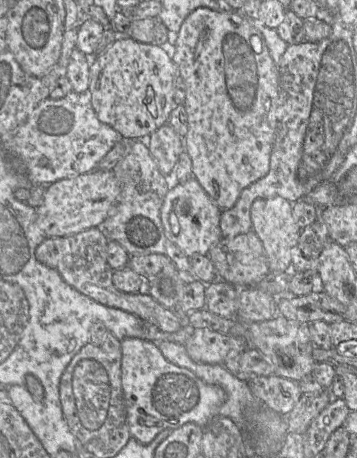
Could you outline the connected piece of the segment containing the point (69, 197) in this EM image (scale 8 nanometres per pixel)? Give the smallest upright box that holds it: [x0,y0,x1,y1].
[36,169,120,238]

